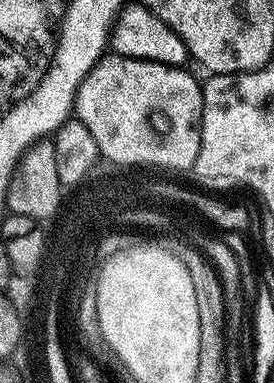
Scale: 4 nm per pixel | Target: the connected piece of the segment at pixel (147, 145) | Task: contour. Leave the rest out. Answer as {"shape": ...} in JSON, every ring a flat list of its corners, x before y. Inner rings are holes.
{"shape":[[112,52,106,53,95,65,93,65,91,72,87,72,85,79,77,86,77,94,73,97,73,108,75,111,75,117,83,124,87,124,87,132,91,132,91,135,94,136,95,144,97,145,97,153,106,163,121,166,123,164,135,162,151,162,157,168,163,168,163,166,166,166,169,170,186,170,186,172,192,171,195,160,199,156,199,144,201,143,201,109,203,108,203,96,201,95,202,83,200,81,196,82,196,80,193,79,187,71,188,69,179,66,168,66,162,62,152,62,151,60,143,60,142,58,128,58,122,54,114,54]]}

